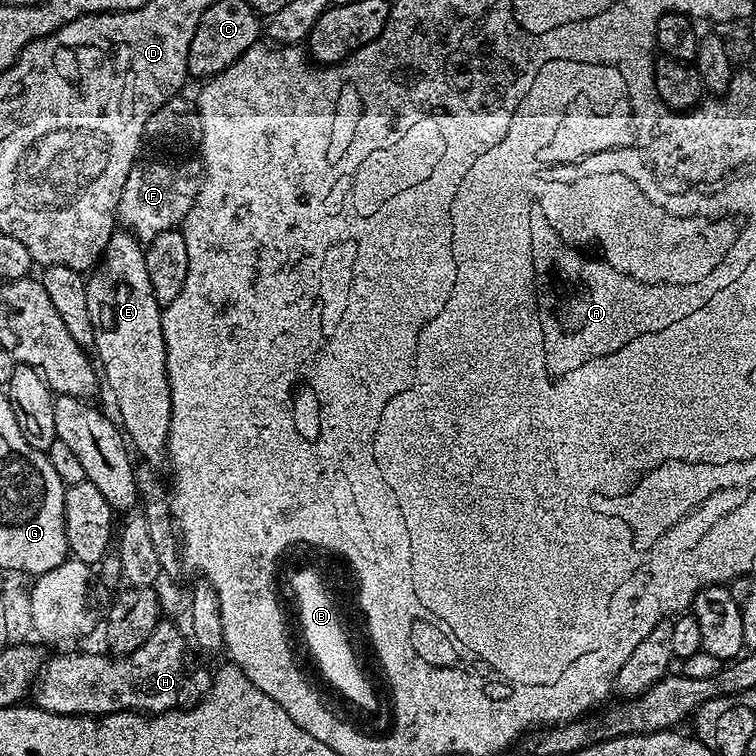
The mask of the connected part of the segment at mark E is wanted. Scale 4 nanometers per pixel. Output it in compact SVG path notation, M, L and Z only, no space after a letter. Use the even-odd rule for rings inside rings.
M117 230L113 232L100 263L97 264L95 268L91 269L90 275L87 277L88 289L86 290L86 306L90 306L90 322L94 326L94 356L98 361L99 371L102 373L103 383L104 380L108 383L108 388L112 391L113 398L116 399L116 408L120 411L118 420L122 425L122 431L125 437L130 441L131 447L138 453L138 456L138 451L140 451L141 457L139 456L139 459L143 461L143 463L160 466L163 460L165 463L166 453L168 451L168 435L170 434L172 407L170 406L170 382L166 374L166 342L162 338L162 318L160 317L162 305L154 298L154 286L150 286L150 274L146 274L144 250L145 245L137 240L131 232L127 230Z

